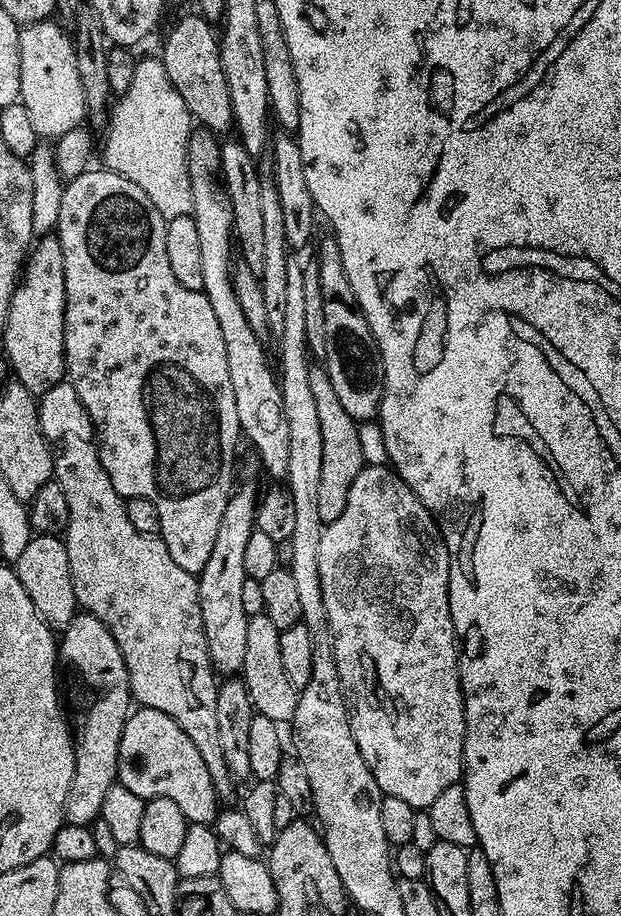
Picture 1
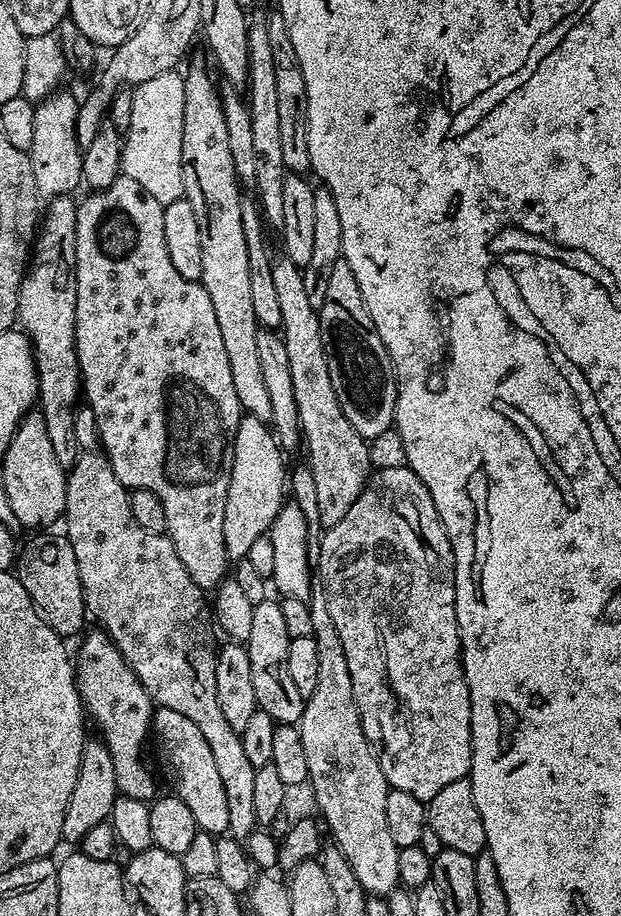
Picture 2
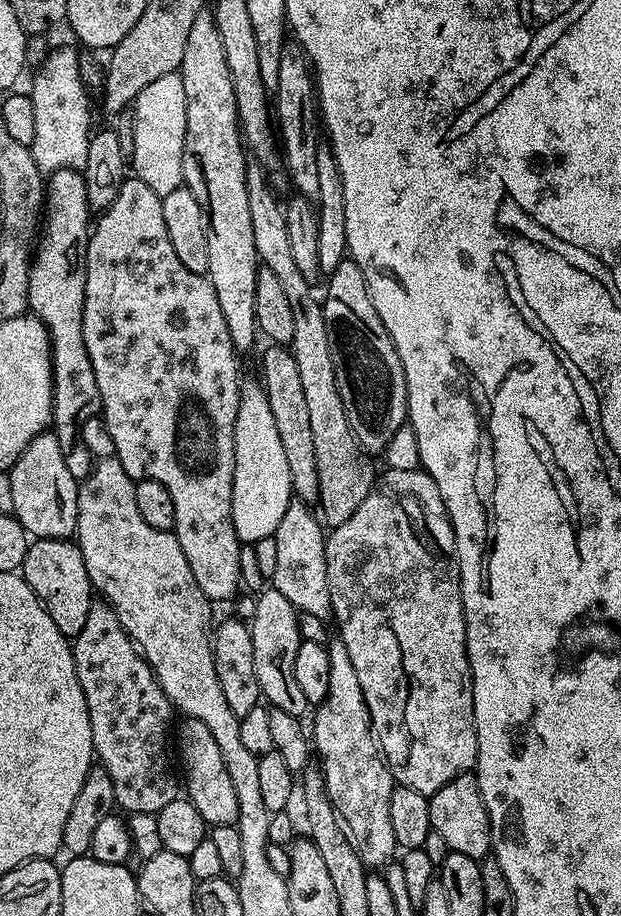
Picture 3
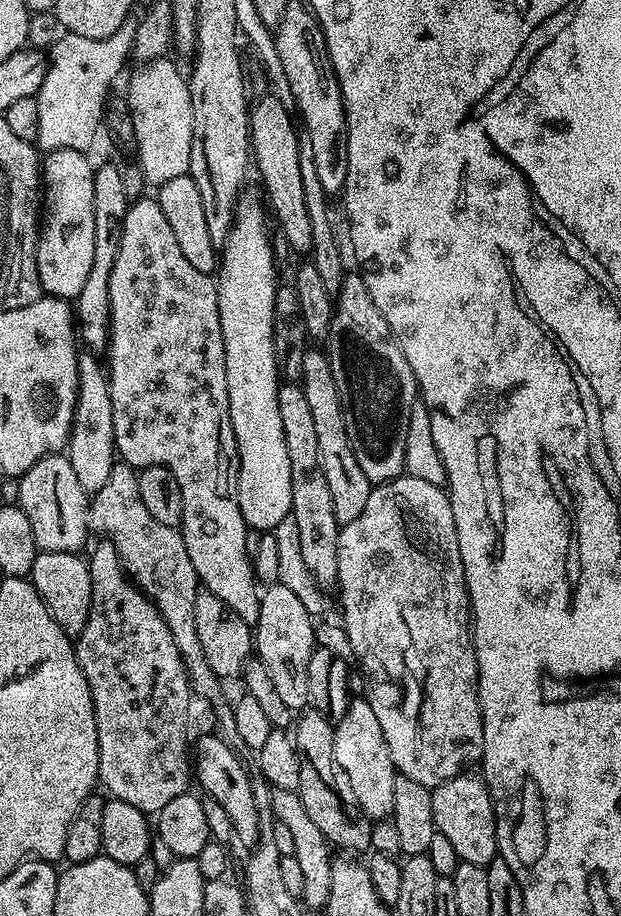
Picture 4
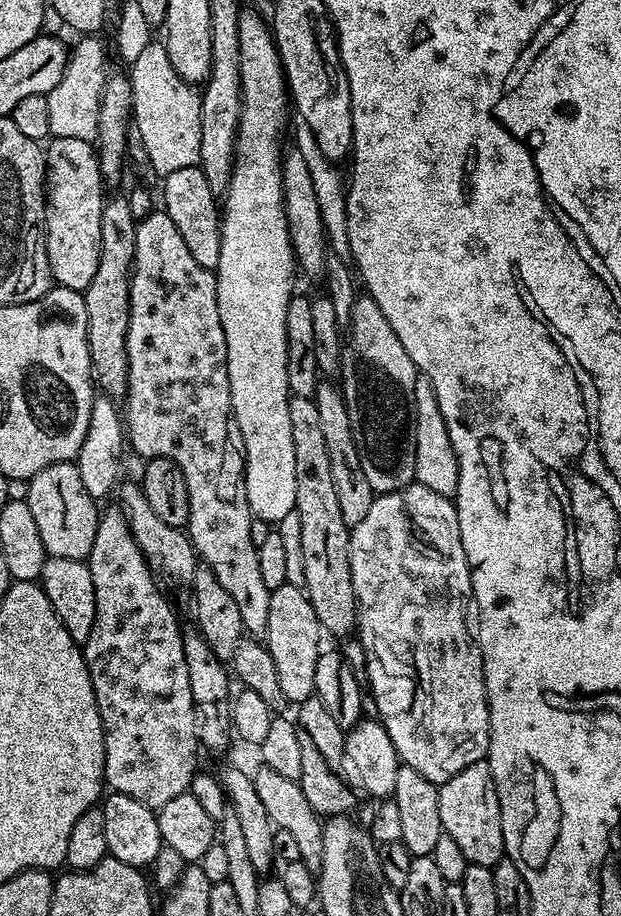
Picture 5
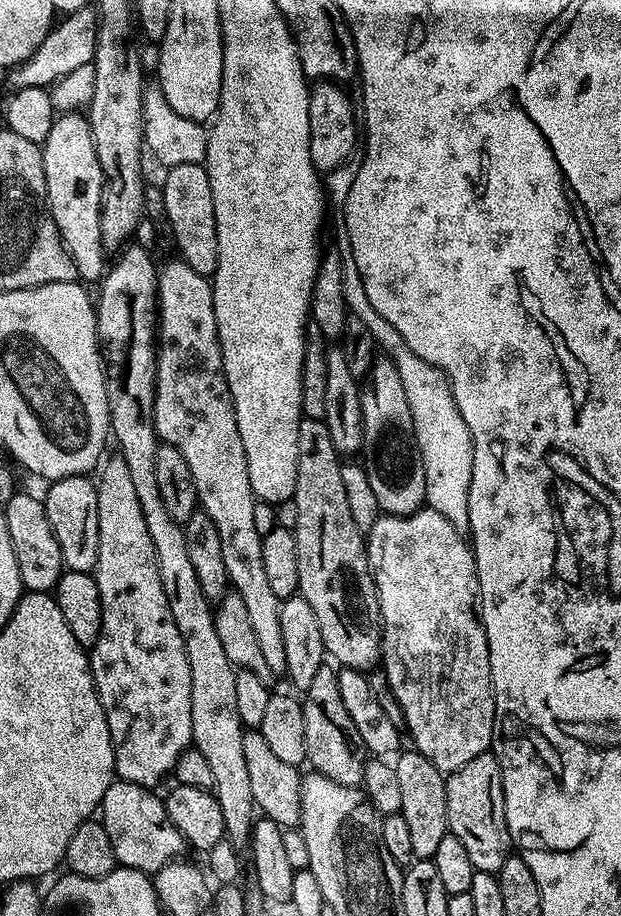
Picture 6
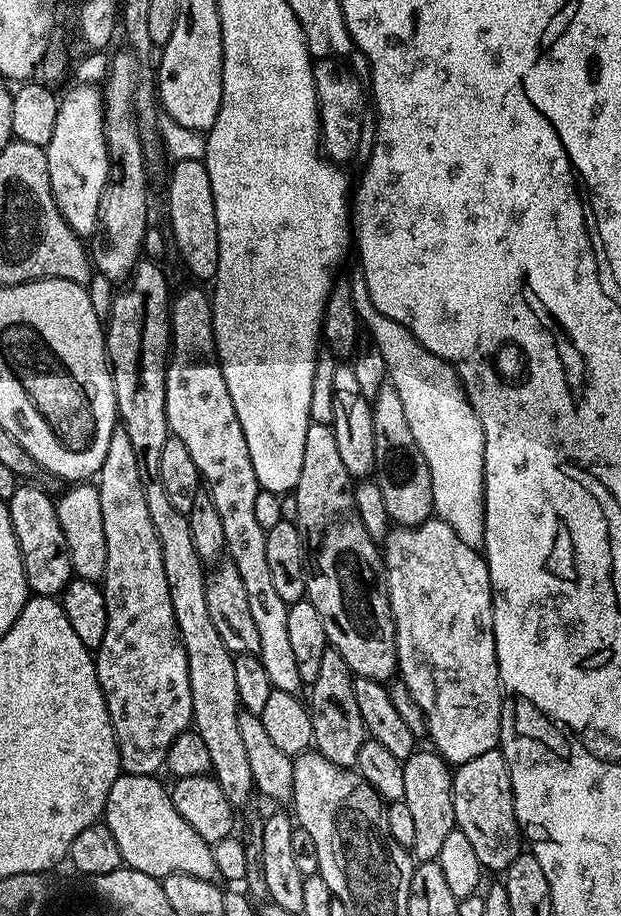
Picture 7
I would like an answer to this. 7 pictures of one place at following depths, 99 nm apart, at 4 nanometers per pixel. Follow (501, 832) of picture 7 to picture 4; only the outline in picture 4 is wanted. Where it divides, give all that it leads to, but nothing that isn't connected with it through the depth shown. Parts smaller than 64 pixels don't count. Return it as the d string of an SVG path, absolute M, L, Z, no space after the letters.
M461 774L431 789L436 831L454 846L457 861L487 866L496 857L496 815L488 787L479 775Z

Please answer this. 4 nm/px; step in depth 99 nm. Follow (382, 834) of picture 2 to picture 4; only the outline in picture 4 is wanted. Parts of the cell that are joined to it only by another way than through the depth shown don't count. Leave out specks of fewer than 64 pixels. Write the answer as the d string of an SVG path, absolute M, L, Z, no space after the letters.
M367 698L349 699L348 709L341 720L334 724L334 750L332 759L335 767L344 771L344 780L356 799L356 804L372 822L384 822L391 817L394 806L394 782L398 775L390 758L390 750L378 726L378 717L370 710Z

